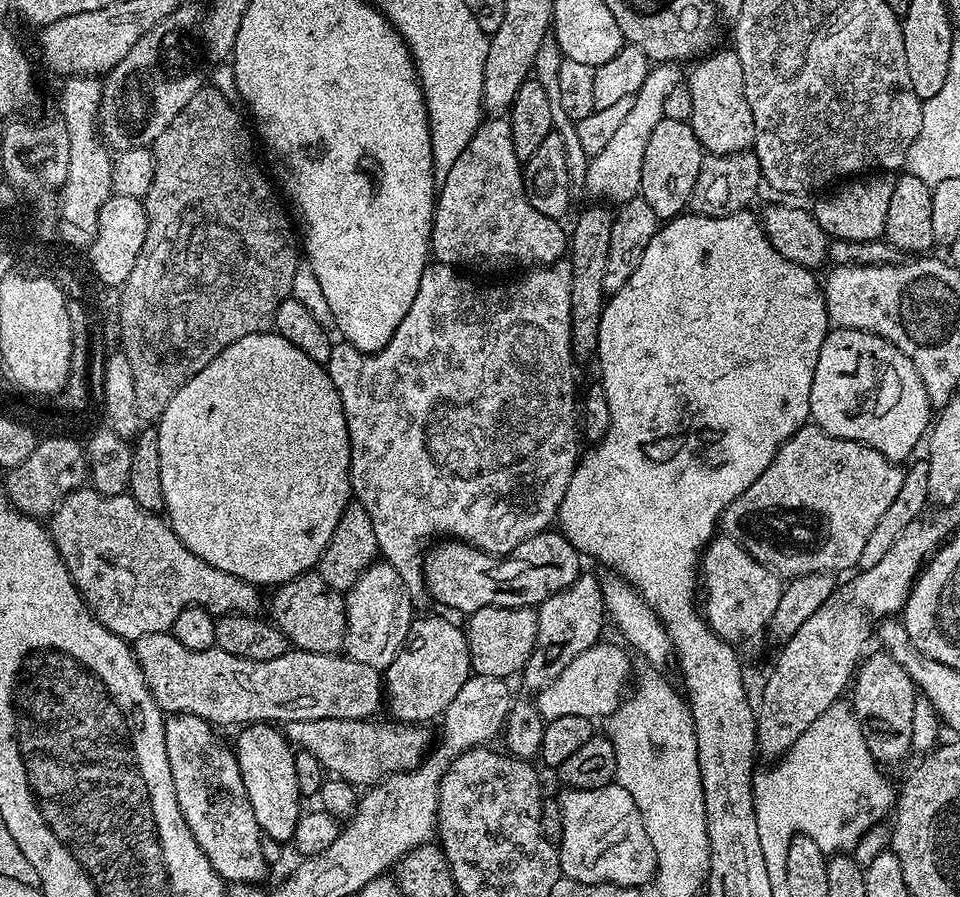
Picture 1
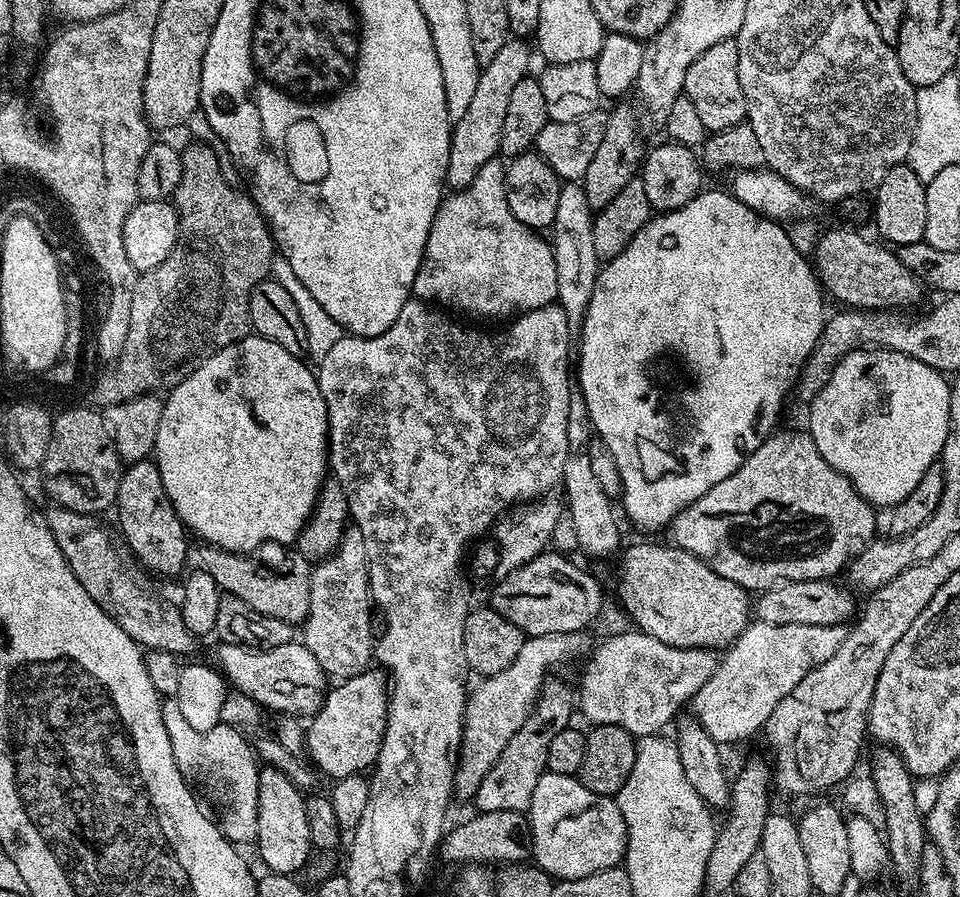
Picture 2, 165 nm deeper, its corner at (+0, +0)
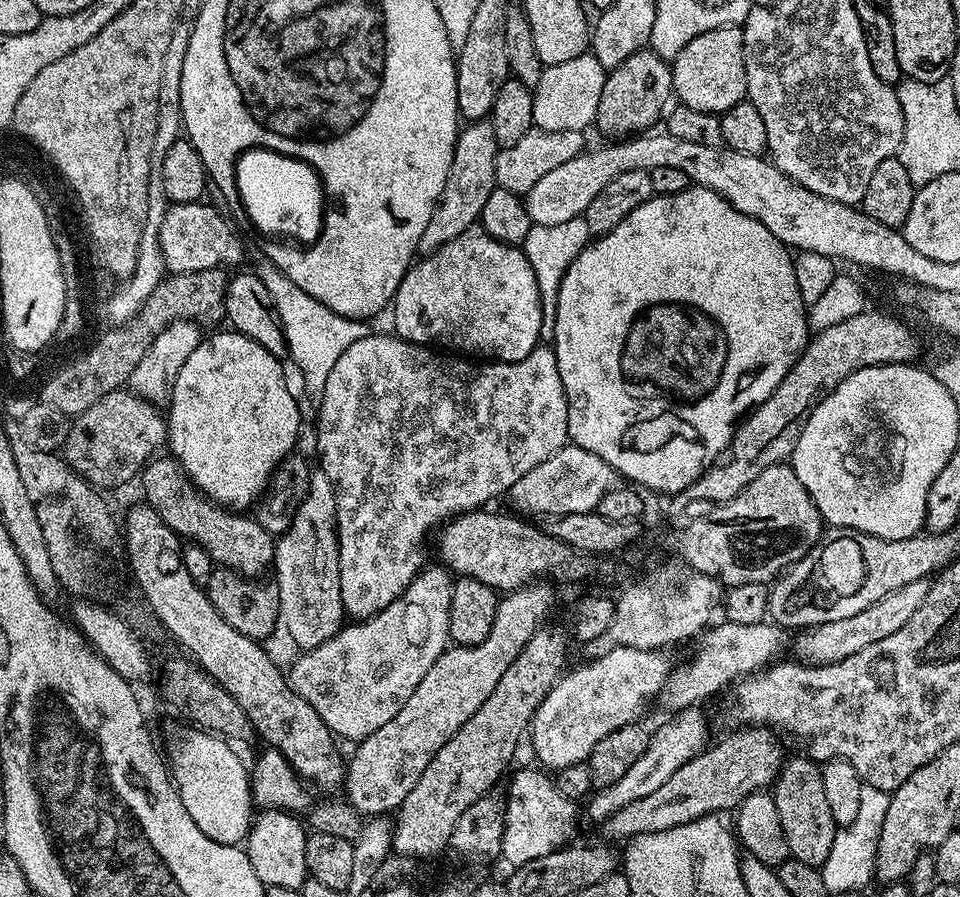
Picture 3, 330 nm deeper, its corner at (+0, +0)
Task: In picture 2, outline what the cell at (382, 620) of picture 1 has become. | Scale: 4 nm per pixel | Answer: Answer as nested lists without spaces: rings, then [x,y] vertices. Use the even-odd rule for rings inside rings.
[[[350,526],[335,552],[312,568],[310,610],[302,625],[302,643],[318,658],[325,677],[337,676],[335,679],[341,682],[370,668],[374,660],[372,616],[374,605],[368,591],[366,542],[362,542],[359,530]]]

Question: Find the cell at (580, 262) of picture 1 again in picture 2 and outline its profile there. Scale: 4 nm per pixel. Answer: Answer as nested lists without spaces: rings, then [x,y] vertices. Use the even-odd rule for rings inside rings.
[[[628,102],[617,103],[620,105],[608,112],[606,134],[602,134],[602,142],[582,181],[586,202],[593,210],[608,206],[611,199],[622,190],[622,186],[626,186],[626,182],[637,179],[644,163],[646,144],[640,141],[640,124],[636,121],[635,110],[624,103]]]

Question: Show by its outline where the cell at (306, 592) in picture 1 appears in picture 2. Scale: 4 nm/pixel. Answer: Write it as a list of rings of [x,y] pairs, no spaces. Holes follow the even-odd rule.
[[[201,543],[199,547],[200,549],[197,552],[195,549],[194,552],[195,567],[202,569],[206,574],[210,574],[210,578],[214,578],[214,582],[218,582],[221,593],[234,598],[242,598],[242,602],[246,602],[246,606],[250,606],[250,610],[258,610],[258,614],[266,614],[270,618],[282,618],[282,622],[293,626],[303,625],[310,610],[310,578],[312,577],[310,561],[306,557],[291,554],[292,556],[286,557],[277,568],[271,568],[268,564],[259,564],[255,560],[257,557],[252,554],[227,552],[205,543]]]

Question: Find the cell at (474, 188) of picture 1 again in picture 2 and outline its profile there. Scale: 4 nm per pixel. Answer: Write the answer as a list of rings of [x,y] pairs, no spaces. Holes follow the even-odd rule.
[[[499,159],[486,162],[486,166],[474,174],[474,182],[470,182],[470,186],[455,189],[441,199],[440,208],[434,214],[434,222],[426,238],[420,269],[412,283],[415,299],[431,302],[453,313],[507,318],[515,318],[524,312],[557,303],[558,266],[554,266],[552,245],[545,237],[544,240],[540,237],[543,235],[537,229],[528,228],[518,222],[514,214],[510,214],[504,185],[505,165],[500,163]]]

